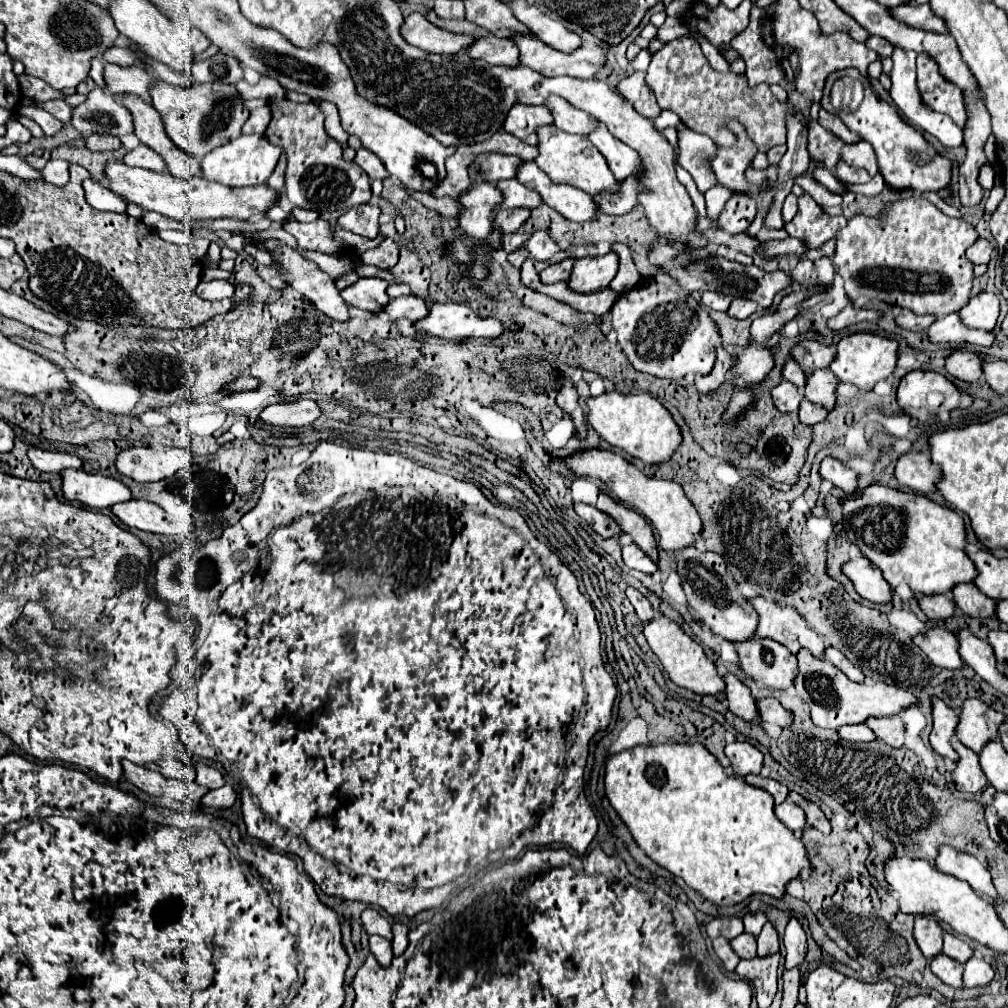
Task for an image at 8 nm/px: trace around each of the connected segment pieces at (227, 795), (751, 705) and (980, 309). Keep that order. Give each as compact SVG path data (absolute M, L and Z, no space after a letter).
M224 785L220 789L212 789L202 797L202 803L212 809L230 809L236 801L236 793L230 785Z
M732 673L724 675L724 683L726 689L722 693L722 699L728 701L728 709L744 721L750 721L750 717L758 717L758 709L754 697L750 695L750 689Z
M988 291L972 297L960 309L960 317L962 317L964 325L968 325L972 329L984 329L984 331L994 329L998 315L1000 315L1000 301L998 301L996 293L988 293Z

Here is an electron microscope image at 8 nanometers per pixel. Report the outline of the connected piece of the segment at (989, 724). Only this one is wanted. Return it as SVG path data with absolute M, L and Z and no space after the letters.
M966 699L956 729L956 737L970 747L974 753L980 753L984 743L998 739L998 727L1006 721L1006 715L994 711L980 699Z

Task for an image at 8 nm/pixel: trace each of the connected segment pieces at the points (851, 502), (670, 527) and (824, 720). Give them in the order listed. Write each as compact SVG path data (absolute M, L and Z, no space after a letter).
M868 485L862 495L846 495L842 501L842 527L848 539L868 557L896 587L908 583L914 593L940 595L950 593L958 583L970 583L976 567L964 553L966 531L962 517L912 491L898 491L884 485Z
M592 449L592 451L584 451L580 455L566 457L564 463L576 475L600 477L606 483L606 487L610 489L610 493L620 503L624 503L624 505L636 509L638 513L642 513L652 523L656 533L660 535L658 543L664 551L678 551L678 549L690 547L690 545L696 543L696 535L700 535L704 531L702 529L702 519L700 519L694 503L684 495L684 491L678 483L664 481L664 479L652 479L614 451Z
M806 649L798 653L798 667L800 673L794 681L794 687L802 695L802 699L810 705L814 725L824 729L840 729L842 725L850 725L850 723L866 723L866 719L870 717L898 715L900 711L918 703L918 699L912 693L896 685L854 683L832 663L812 657L812 653Z

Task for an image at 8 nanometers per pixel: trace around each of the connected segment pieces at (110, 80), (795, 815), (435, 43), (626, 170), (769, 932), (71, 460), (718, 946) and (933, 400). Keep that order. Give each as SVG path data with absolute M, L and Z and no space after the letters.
M104 61L104 81L106 81L106 89L114 97L128 93L128 95L136 95L144 103L152 105L150 87L156 79L144 67L140 67L140 65L120 67L120 65Z
M786 799L782 805L776 805L774 811L776 811L778 819L792 831L798 831L798 829L802 829L806 825L804 811L798 805L794 805L790 799Z
M412 13L406 17L402 25L402 37L428 53L460 53L468 43L472 43L472 35L458 35L444 29L434 27L424 15Z
M604 123L598 125L596 131L588 135L588 139L598 147L598 151L606 157L608 167L612 169L614 177L618 181L624 181L628 177L638 177L644 171L644 165L640 163L640 155L620 139L616 139Z
M766 923L762 933L756 937L758 939L758 955L766 957L766 955L774 955L780 951L780 943L778 943L778 933L772 927L772 923Z
M30 447L28 457L32 465L38 471L50 471L50 473L60 473L64 469L82 469L82 459L76 455L68 453L58 453L58 451L42 451L38 447Z
M716 937L716 939L712 941L712 947L714 947L714 953L718 955L718 959L722 961L724 969L732 973L732 971L736 969L736 965L738 965L740 957L738 957L738 955L732 951L730 941L728 941L728 939L724 939L724 937Z
M910 371L906 373L902 379L900 379L900 385L898 385L898 405L902 409L908 409L908 407L924 407L928 409L932 415L936 415L940 411L940 407L944 409L956 409L956 407L970 407L972 405L972 397L966 395L964 391L960 391L954 383L950 383L944 375L940 373L934 373L934 371Z

